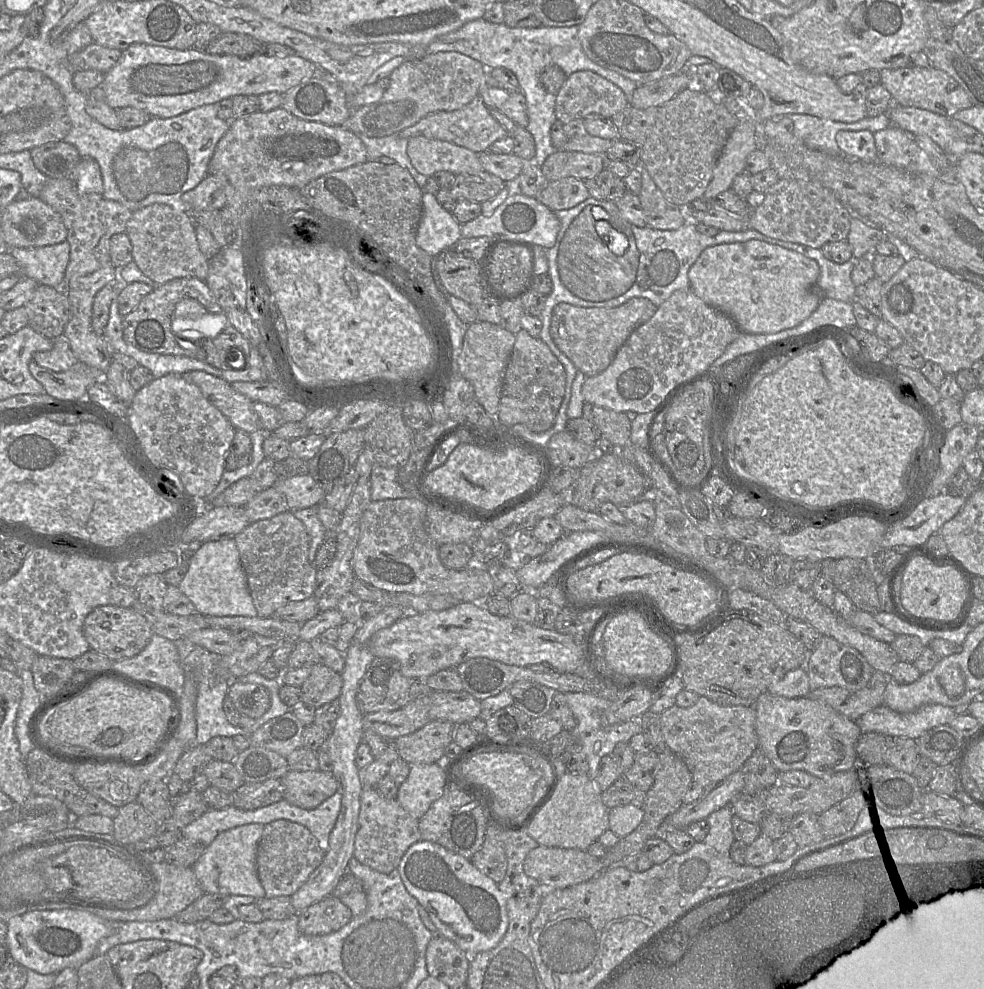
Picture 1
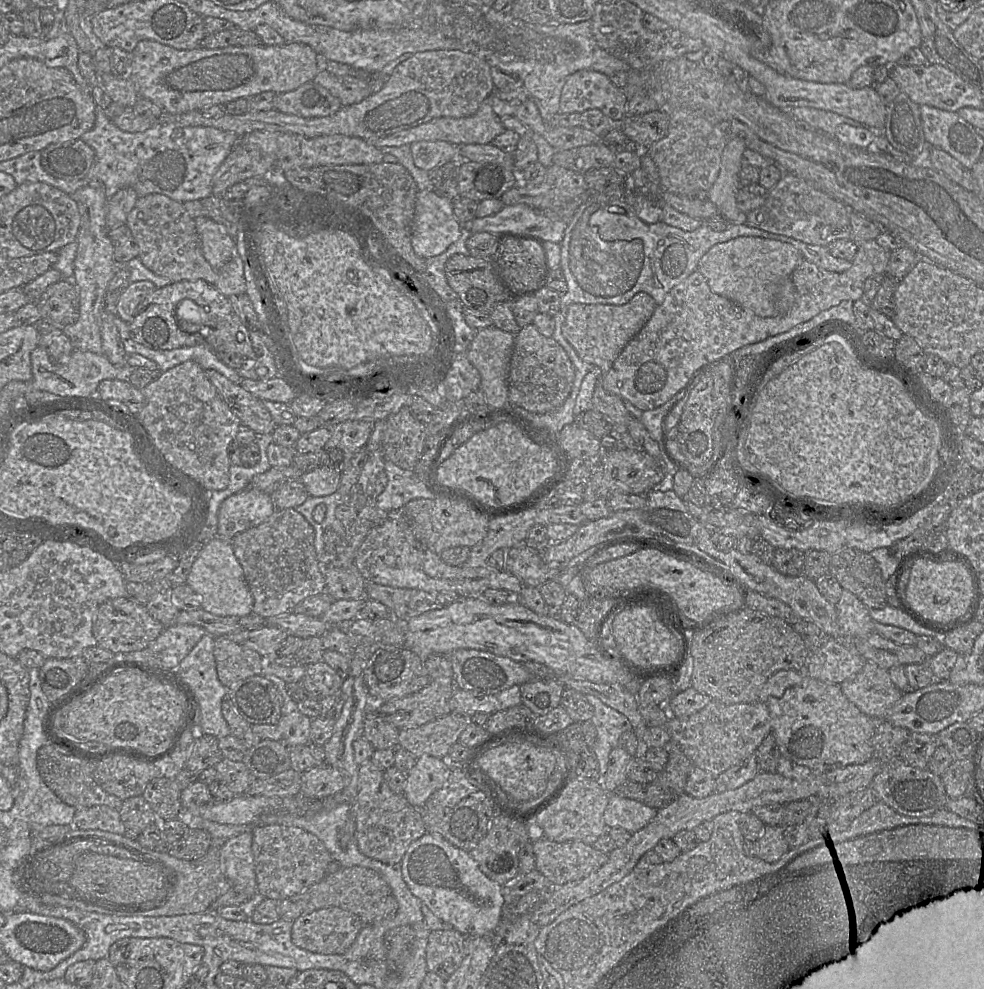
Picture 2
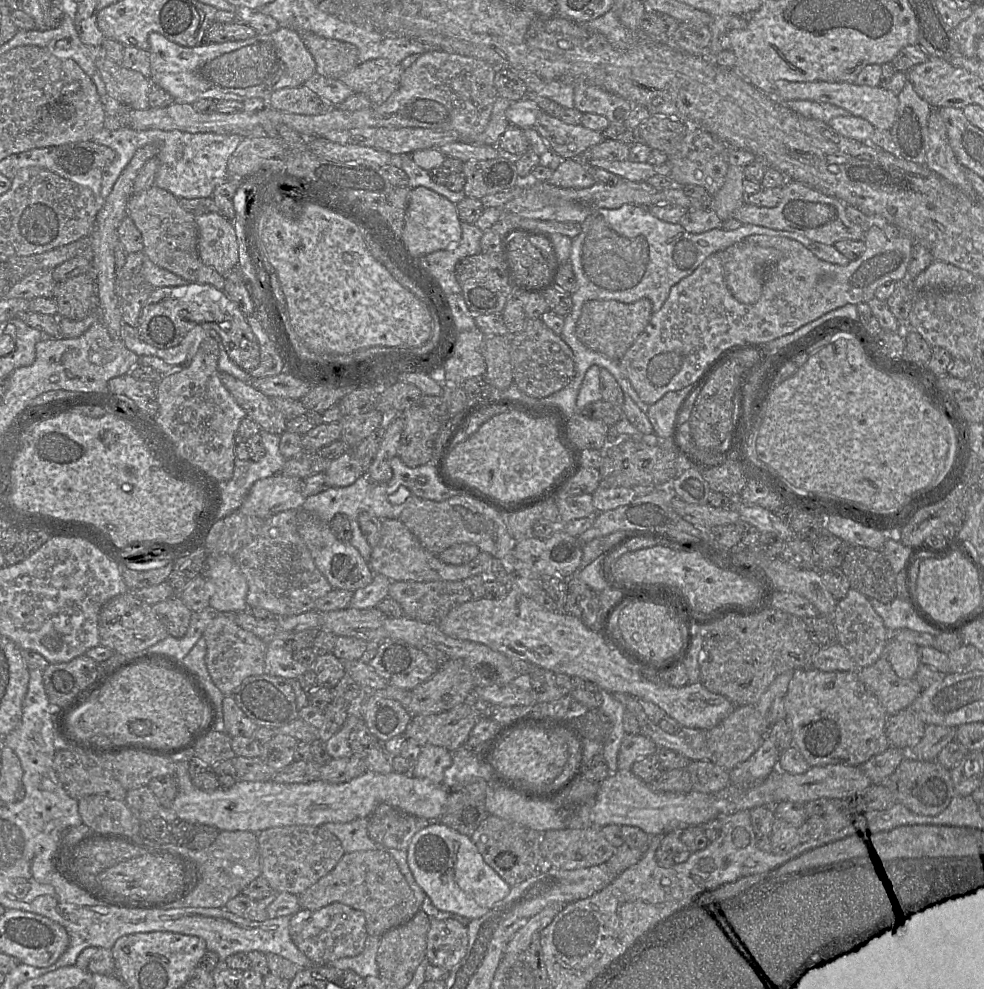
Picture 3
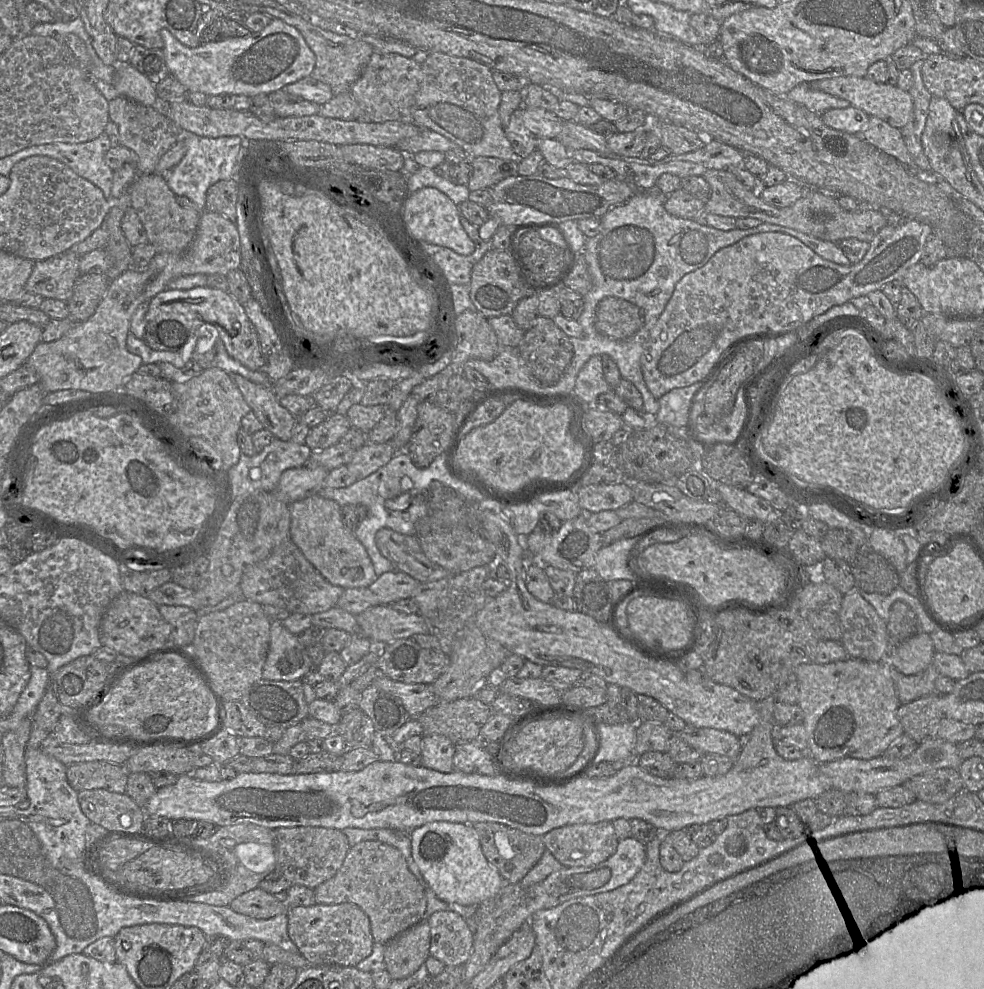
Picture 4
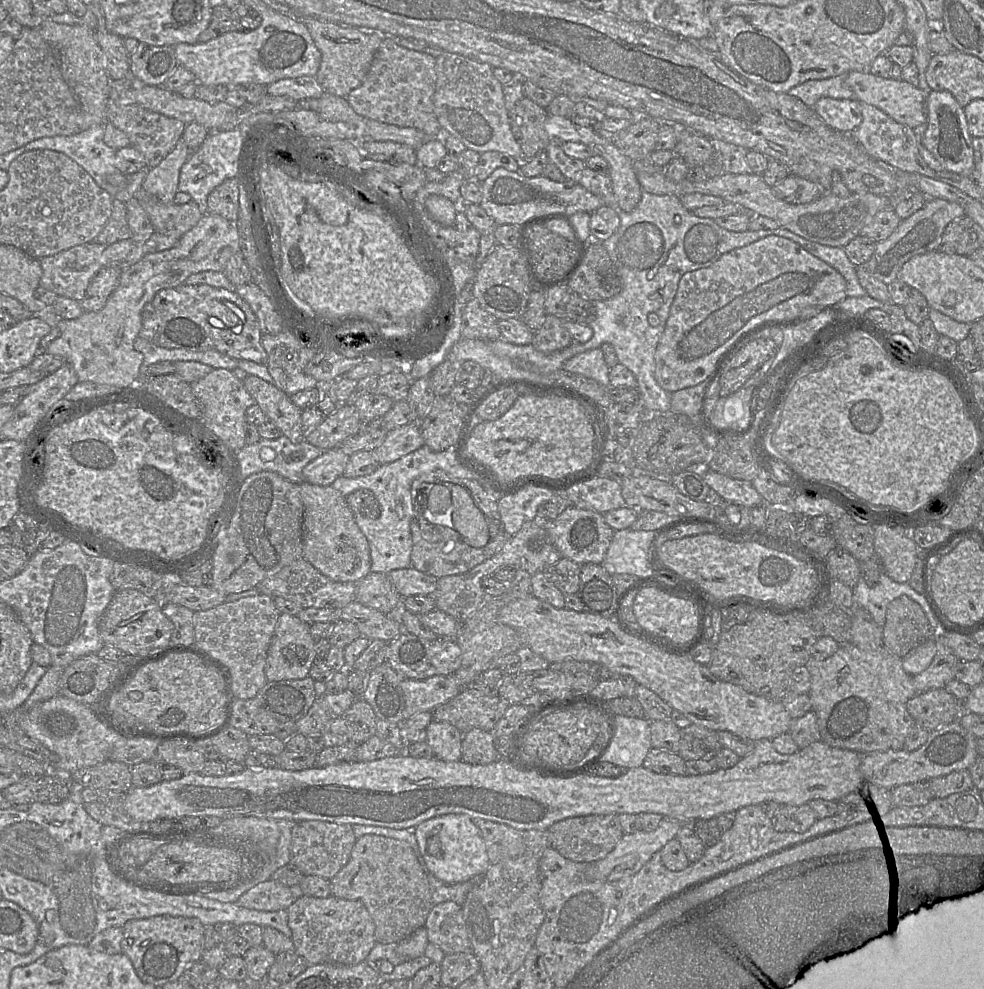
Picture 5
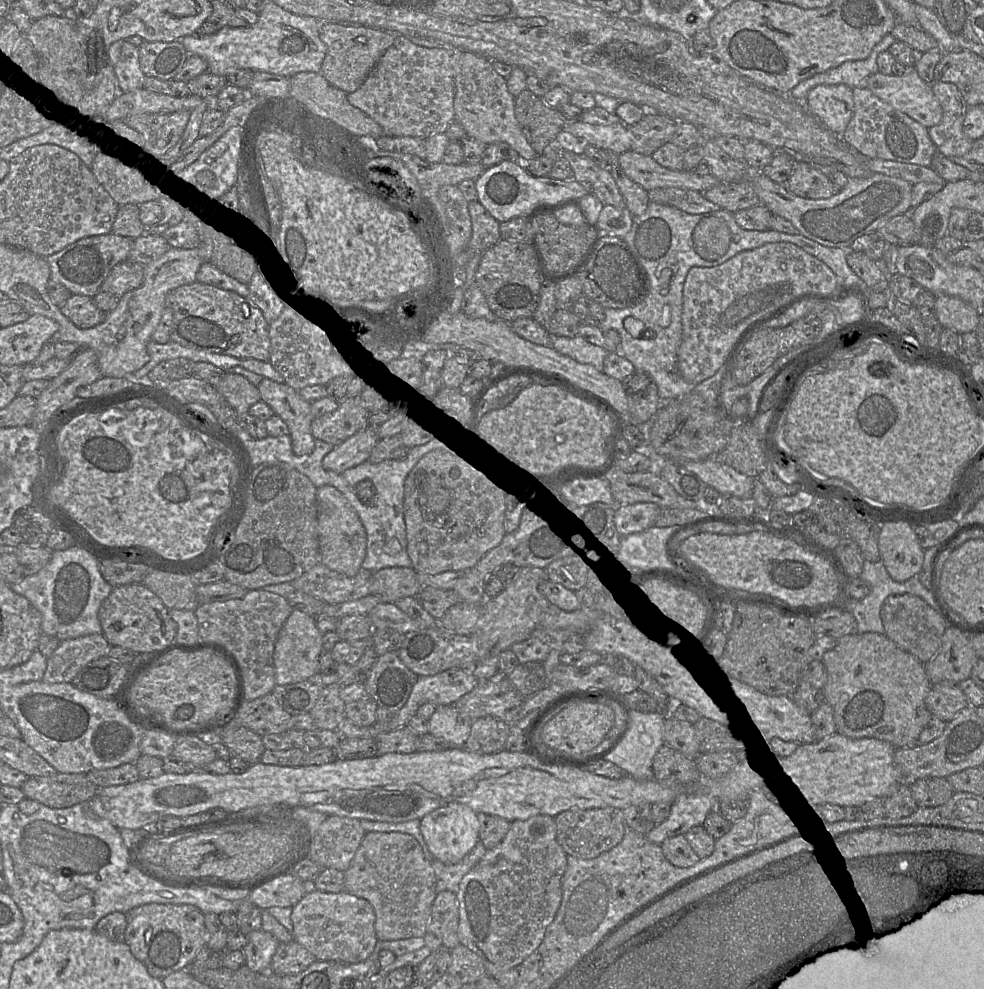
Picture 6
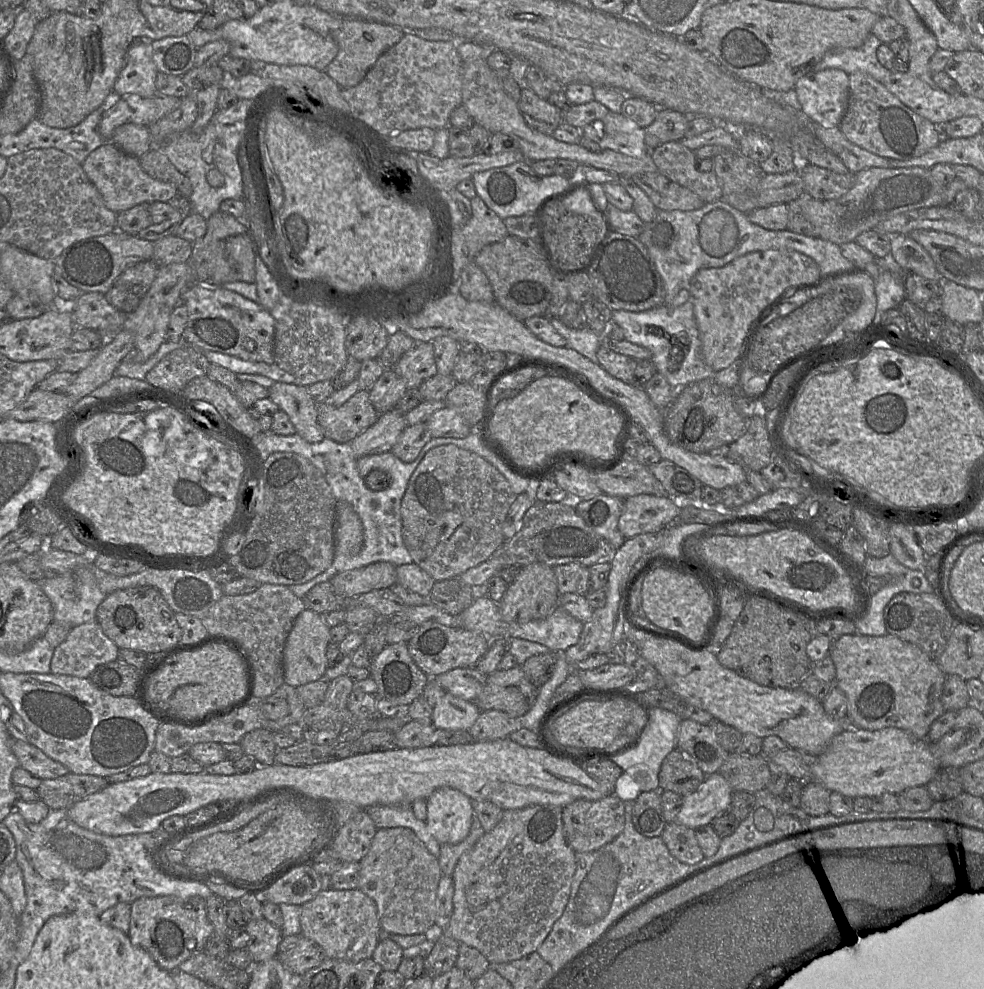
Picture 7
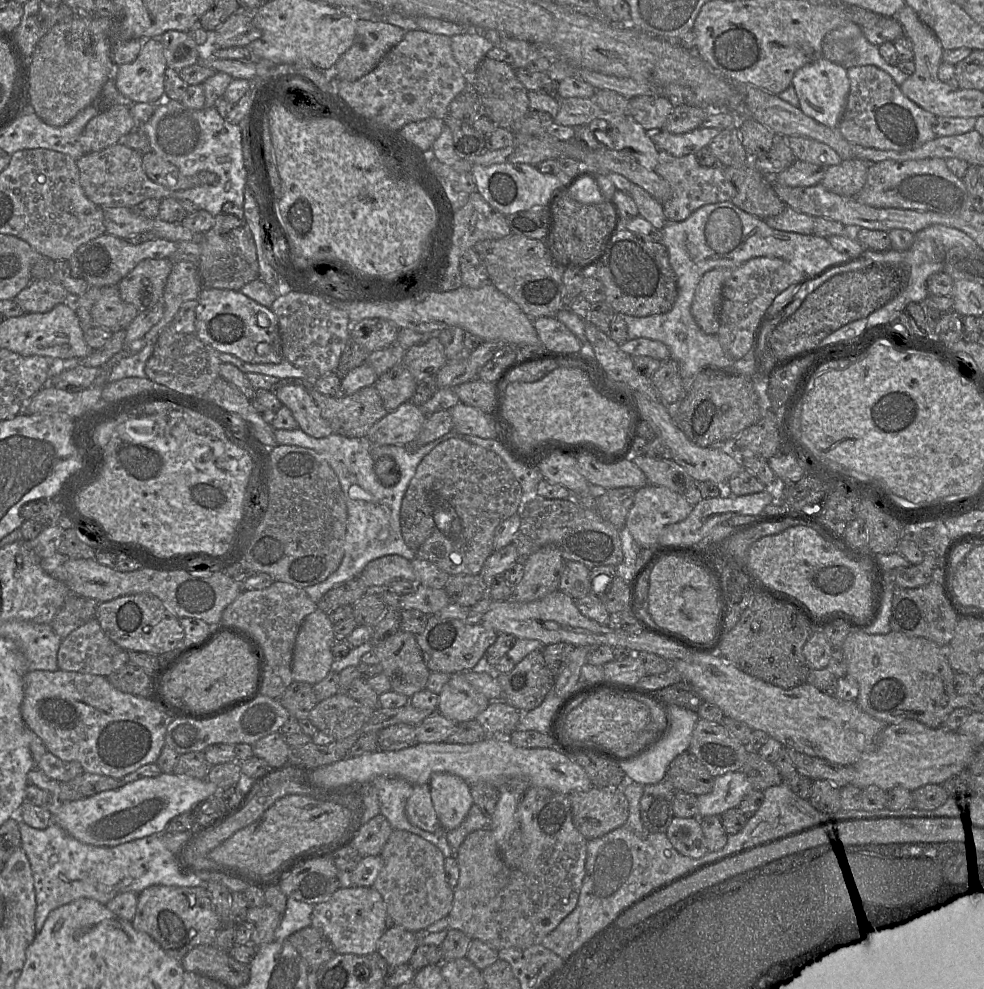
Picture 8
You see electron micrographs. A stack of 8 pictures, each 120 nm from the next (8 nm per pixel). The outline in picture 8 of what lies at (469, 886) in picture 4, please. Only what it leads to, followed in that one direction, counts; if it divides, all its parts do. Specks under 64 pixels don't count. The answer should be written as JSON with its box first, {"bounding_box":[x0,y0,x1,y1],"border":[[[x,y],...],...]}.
{"bounding_box":[429,773,474,829],"border":[[[435,773],[429,781],[432,803],[442,829],[457,828],[474,804],[470,785],[459,776]]]}

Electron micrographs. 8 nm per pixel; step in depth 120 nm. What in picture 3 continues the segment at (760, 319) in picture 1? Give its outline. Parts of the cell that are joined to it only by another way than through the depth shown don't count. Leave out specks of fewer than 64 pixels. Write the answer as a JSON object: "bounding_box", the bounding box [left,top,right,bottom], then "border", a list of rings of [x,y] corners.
{"bounding_box":[717,242,781,304],"border":[[[744,242],[717,253],[720,253],[727,287],[744,304],[759,300],[767,270],[781,259],[781,252],[775,248]]]}

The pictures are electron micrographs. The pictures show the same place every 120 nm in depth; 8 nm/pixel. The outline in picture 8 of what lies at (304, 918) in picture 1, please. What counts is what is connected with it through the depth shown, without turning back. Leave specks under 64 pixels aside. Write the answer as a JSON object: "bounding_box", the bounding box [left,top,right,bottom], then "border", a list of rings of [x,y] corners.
{"bounding_box":[311,886,393,955],"border":[[[372,886],[340,887],[326,901],[314,905],[311,925],[324,934],[336,954],[367,955],[376,952],[378,940],[393,924],[381,894]]]}

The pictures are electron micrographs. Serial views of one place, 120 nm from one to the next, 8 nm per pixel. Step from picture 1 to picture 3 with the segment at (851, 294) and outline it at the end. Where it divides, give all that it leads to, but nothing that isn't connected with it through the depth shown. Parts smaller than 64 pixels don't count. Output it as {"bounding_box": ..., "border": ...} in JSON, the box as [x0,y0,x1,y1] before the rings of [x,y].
{"bounding_box":[499,204,850,419],"border":[[[625,204],[616,209],[601,209],[593,213],[581,224],[579,235],[572,239],[570,263],[576,278],[576,288],[571,293],[572,310],[564,318],[564,327],[560,335],[573,352],[574,377],[566,387],[544,398],[528,396],[520,391],[514,382],[507,389],[499,390],[499,397],[518,399],[529,404],[550,404],[552,406],[549,410],[568,419],[579,411],[576,408],[576,399],[586,371],[592,365],[597,365],[609,370],[621,386],[623,393],[629,395],[637,406],[647,413],[650,405],[639,398],[630,381],[622,374],[620,360],[612,360],[587,348],[577,338],[576,325],[583,305],[593,300],[633,303],[647,298],[652,303],[652,314],[656,313],[667,300],[671,288],[692,274],[708,256],[723,251],[750,235],[790,238],[800,242],[823,261],[838,265],[847,265],[850,262],[834,245],[812,241],[797,232],[743,224],[740,228],[731,231],[715,228],[700,234],[692,234],[679,224],[667,223],[654,217],[646,207],[633,204]]]}

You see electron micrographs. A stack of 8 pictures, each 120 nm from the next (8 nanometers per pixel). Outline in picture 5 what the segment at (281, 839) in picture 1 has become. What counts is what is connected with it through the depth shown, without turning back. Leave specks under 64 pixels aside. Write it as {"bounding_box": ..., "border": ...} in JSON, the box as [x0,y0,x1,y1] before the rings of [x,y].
{"bounding_box":[290,821,357,880],"border":[[[325,821],[297,822],[291,831],[290,860],[304,876],[319,876],[331,880],[349,862],[357,841],[353,826]]]}

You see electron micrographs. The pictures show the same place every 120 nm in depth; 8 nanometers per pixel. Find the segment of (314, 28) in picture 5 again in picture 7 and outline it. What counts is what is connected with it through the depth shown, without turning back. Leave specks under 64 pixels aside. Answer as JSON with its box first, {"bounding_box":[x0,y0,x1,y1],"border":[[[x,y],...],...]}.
{"bounding_box":[324,20,405,88],"border":[[[341,20],[333,31],[333,38],[338,45],[338,54],[324,70],[341,88],[358,85],[379,57],[397,44],[405,33],[403,28],[369,22],[367,20]]]}

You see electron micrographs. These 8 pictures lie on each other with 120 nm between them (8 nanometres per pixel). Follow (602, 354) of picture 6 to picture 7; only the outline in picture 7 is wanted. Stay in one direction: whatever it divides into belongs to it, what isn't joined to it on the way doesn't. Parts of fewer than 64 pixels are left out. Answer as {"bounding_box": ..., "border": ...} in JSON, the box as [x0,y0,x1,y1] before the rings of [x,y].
{"bounding_box":[550,317,600,363],"border":[[[558,317],[550,319],[556,331],[566,339],[567,348],[576,350],[579,354],[598,363],[597,351],[600,347],[600,334],[589,327],[572,329],[567,327]]]}

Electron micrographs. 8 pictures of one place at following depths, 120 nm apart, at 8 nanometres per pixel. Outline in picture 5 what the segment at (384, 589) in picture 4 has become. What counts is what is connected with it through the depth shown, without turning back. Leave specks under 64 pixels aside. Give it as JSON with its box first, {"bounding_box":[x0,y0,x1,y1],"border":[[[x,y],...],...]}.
{"bounding_box":[387,567,438,597],"border":[[[414,567],[391,570],[387,576],[402,597],[431,595],[436,589],[438,578],[420,572]]]}

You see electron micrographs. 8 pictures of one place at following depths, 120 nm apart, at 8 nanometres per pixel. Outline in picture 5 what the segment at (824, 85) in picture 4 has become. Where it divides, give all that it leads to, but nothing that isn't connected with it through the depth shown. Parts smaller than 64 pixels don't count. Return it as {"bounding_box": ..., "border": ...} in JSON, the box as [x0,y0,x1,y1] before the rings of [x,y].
{"bounding_box":[845,71,927,129],"border":[[[850,71],[845,80],[845,84],[853,91],[857,101],[875,106],[898,123],[913,129],[927,122],[927,95],[918,87],[902,79],[882,78],[871,74],[869,71]]]}

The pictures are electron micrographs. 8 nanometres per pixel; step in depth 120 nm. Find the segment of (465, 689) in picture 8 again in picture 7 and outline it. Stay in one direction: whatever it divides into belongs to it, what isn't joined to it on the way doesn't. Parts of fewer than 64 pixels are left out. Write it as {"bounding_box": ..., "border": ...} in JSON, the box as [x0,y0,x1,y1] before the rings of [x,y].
{"bounding_box":[432,692,480,731],"border":[[[446,692],[433,707],[432,724],[436,729],[469,731],[480,713],[473,701]]]}

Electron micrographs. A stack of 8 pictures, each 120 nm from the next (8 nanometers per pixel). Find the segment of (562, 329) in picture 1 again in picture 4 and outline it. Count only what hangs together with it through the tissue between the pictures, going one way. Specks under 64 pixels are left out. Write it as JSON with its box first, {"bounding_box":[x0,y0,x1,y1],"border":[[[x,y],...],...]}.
{"bounding_box":[595,297,643,339],"border":[[[605,297],[597,305],[595,328],[611,339],[627,339],[634,335],[643,323],[643,309],[622,298]]]}

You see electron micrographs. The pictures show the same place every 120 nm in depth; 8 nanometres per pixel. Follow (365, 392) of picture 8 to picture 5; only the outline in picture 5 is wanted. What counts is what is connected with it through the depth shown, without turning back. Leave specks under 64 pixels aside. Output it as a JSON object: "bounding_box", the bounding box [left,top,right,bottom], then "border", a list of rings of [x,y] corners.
{"bounding_box":[305,404,360,451],"border":[[[340,404],[335,412],[305,435],[305,440],[324,451],[332,449],[348,437],[358,434],[360,421],[354,404]]]}

